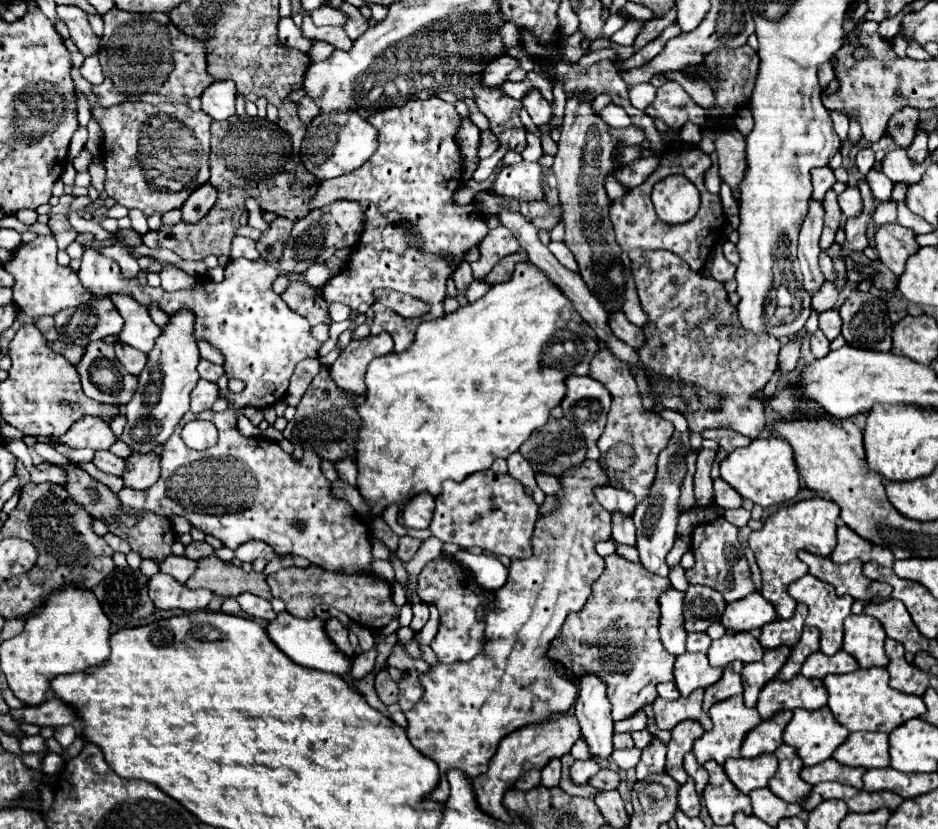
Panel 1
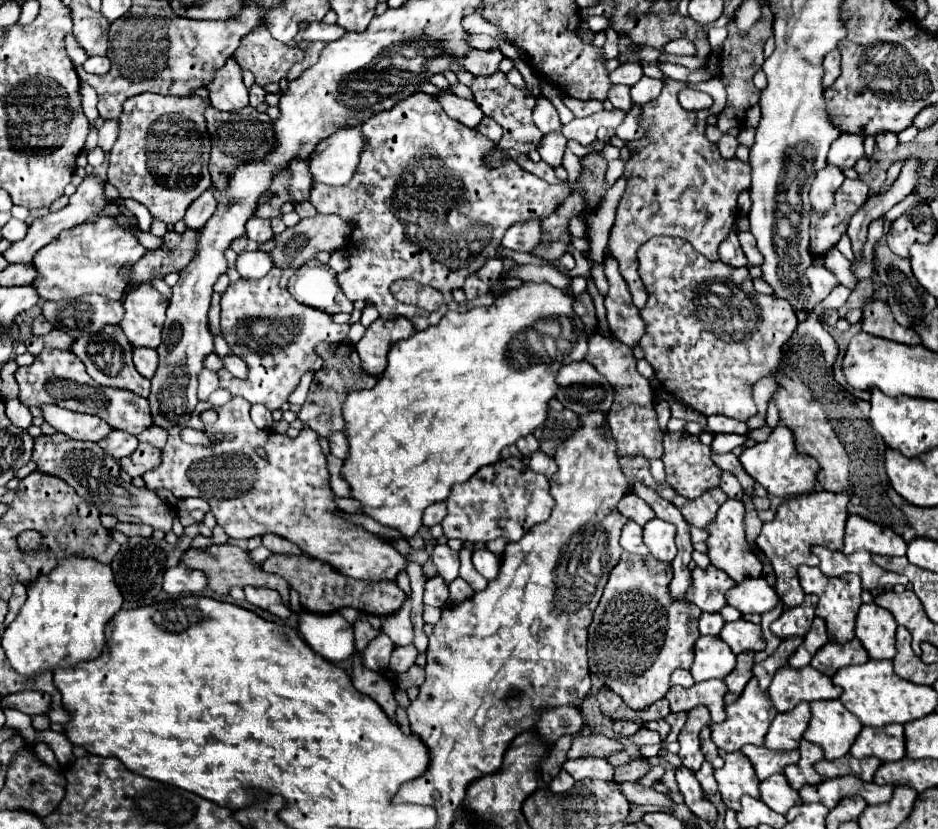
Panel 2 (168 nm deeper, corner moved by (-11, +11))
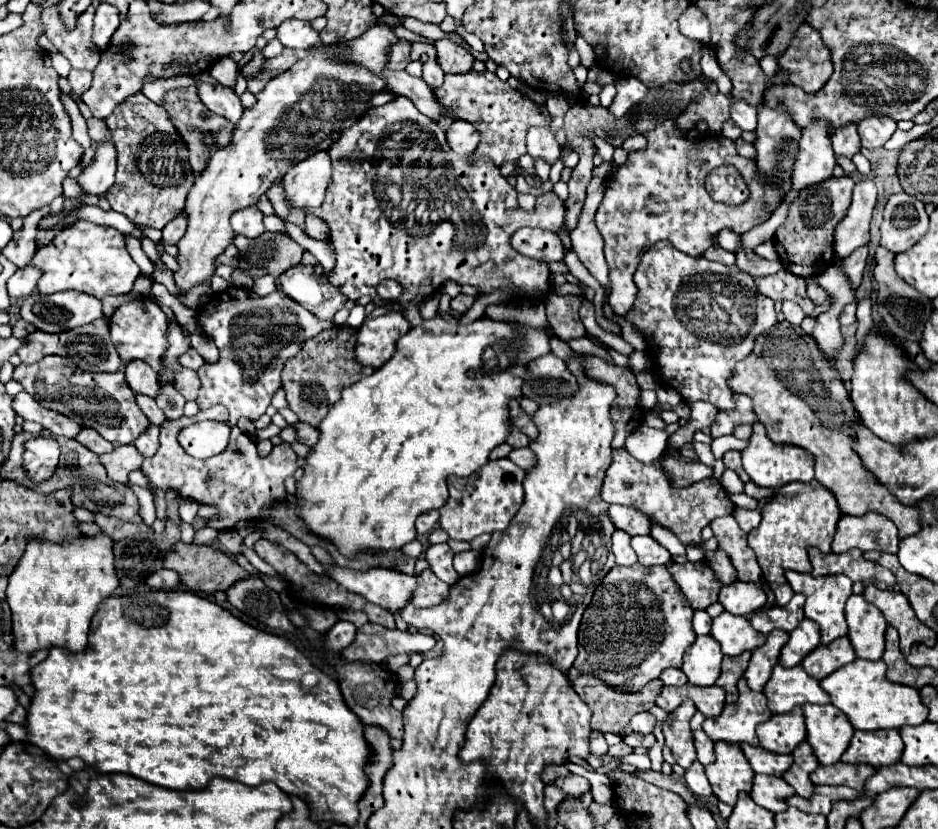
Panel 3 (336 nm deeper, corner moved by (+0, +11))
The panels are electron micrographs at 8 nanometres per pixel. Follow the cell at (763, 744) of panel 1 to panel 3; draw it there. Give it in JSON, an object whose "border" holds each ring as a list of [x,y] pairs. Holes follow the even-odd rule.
{"border":[[[794,708],[792,712],[770,716],[770,720],[758,724],[756,734],[764,750],[776,754],[792,754],[792,750],[806,738],[802,710]]]}

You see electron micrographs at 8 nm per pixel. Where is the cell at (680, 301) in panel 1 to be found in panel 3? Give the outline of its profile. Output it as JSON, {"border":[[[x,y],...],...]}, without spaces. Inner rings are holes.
{"border":[[[660,240],[644,252],[634,272],[634,284],[638,286],[638,296],[626,320],[638,328],[646,340],[648,352],[654,354],[656,374],[662,386],[674,388],[686,404],[704,400],[722,412],[732,410],[736,404],[728,380],[734,376],[734,364],[752,352],[756,336],[778,322],[774,300],[756,292],[752,276],[740,272],[740,268],[708,262],[706,258],[692,258],[668,244],[668,240]]]}

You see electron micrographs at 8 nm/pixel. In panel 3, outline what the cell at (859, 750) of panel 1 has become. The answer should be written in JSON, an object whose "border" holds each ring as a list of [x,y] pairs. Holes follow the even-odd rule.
{"border":[[[856,730],[848,750],[842,754],[842,762],[850,764],[866,762],[872,764],[874,768],[890,766],[900,760],[902,748],[904,744],[898,730],[876,730],[876,732]]]}

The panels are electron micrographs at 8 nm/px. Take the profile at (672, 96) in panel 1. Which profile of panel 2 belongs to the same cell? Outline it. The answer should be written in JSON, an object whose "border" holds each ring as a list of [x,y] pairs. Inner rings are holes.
{"border":[[[717,78],[719,90],[715,90],[711,84],[711,80],[699,84],[667,80],[661,96],[643,104],[639,124],[643,126],[645,136],[635,142],[625,142],[633,156],[625,164],[623,176],[627,178],[627,188],[619,200],[619,212],[611,228],[607,250],[619,262],[619,270],[629,286],[633,304],[639,310],[647,302],[645,286],[637,274],[639,246],[653,236],[679,236],[705,258],[717,260],[717,248],[729,236],[735,222],[737,196],[743,190],[751,190],[751,166],[737,158],[723,158],[717,144],[705,138],[707,117],[719,115],[726,106],[727,94],[723,82]],[[685,88],[711,94],[712,106],[699,111],[681,108],[677,96]]]}

